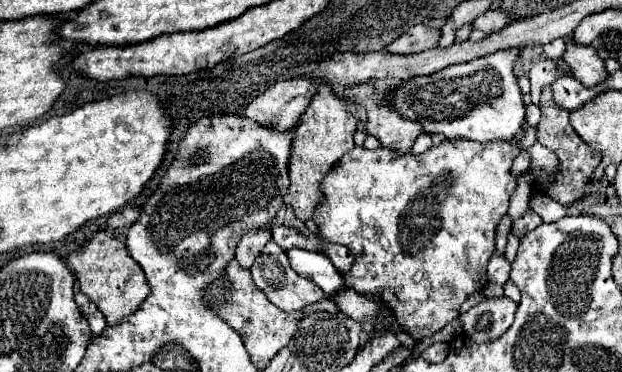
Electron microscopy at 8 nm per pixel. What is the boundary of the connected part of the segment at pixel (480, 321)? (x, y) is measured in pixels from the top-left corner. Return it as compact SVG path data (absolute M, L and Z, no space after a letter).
M502 295L502 297L484 299L482 303L474 305L470 311L460 313L458 319L464 327L464 333L472 341L482 343L506 333L506 329L514 321L514 313L516 313L516 303L506 295Z

